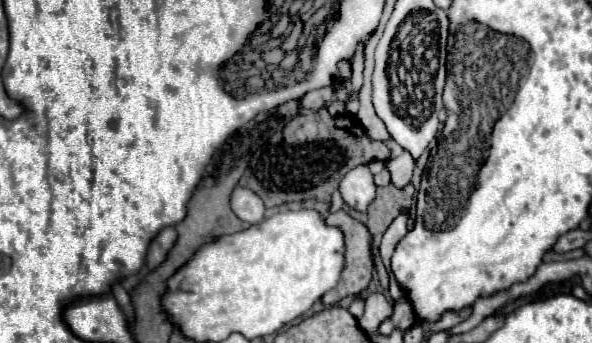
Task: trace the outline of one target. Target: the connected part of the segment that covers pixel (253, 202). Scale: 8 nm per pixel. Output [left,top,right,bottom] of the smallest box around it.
[230,186,266,224]

